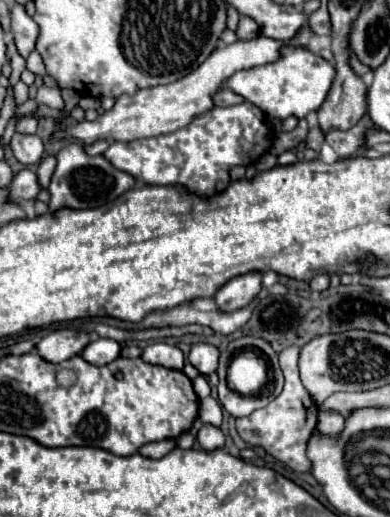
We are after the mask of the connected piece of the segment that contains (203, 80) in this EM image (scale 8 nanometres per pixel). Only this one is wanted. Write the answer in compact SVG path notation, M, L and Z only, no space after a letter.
M305 23L299 33L287 41L277 41L265 35L259 35L251 41L237 41L233 45L221 47L215 53L209 55L209 59L199 65L195 71L191 71L187 77L181 77L179 81L173 81L169 85L159 85L159 87L151 87L151 89L141 89L137 95L129 97L123 95L115 101L115 107L111 111L105 111L99 115L97 121L89 123L77 123L77 125L69 125L65 131L59 129L55 133L55 139L63 139L63 137L77 137L83 143L93 143L97 139L107 139L107 141L133 141L133 139L145 139L145 137L157 137L163 133L171 133L175 129L181 129L183 125L189 125L197 115L207 113L215 107L213 97L217 91L221 91L221 87L225 85L225 81L243 69L251 69L257 65L265 65L265 63L273 63L277 59L281 59L281 51L283 47L303 47L307 49L309 39L313 37L313 29Z

